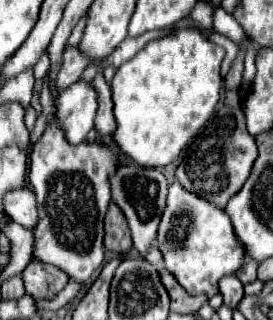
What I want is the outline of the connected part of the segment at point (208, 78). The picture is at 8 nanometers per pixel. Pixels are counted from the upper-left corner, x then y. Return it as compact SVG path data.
M182 29L168 37L150 41L142 51L136 53L136 57L126 61L116 71L112 81L114 117L118 123L114 139L120 149L144 167L164 167L172 163L180 155L180 151L200 133L200 129L214 117L214 109L222 89L222 59L224 49L220 45L208 41L208 37L200 31Z

